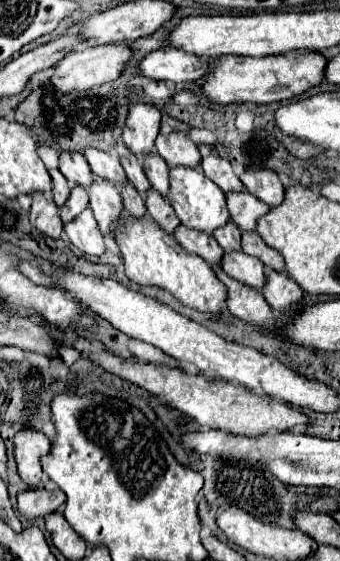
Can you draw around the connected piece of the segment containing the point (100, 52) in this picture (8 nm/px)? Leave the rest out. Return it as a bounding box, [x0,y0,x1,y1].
[52,43,132,93]

